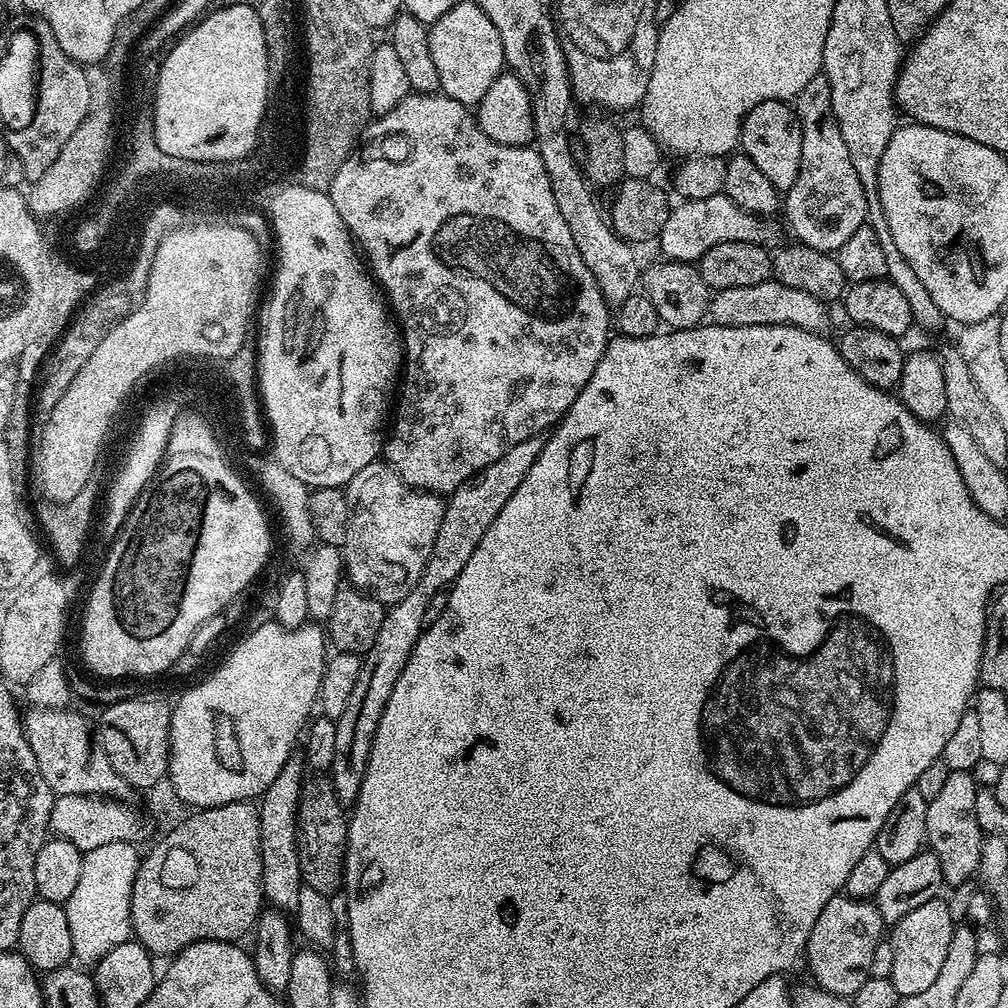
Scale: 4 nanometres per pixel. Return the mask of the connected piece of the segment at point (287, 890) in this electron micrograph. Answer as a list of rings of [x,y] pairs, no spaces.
[[[300,754],[292,755],[286,766],[282,766],[278,778],[270,782],[258,804],[261,818],[261,862],[264,867],[263,895],[267,903],[276,910],[295,910],[299,906],[302,852],[298,847],[298,817],[300,796],[304,793],[306,783],[304,768],[306,772],[305,757]]]

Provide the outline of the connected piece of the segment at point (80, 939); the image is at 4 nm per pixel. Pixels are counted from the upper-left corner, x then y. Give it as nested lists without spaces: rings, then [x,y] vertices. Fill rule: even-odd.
[[[132,842],[107,844],[84,853],[78,886],[74,886],[74,894],[70,894],[64,905],[70,922],[72,954],[81,965],[95,965],[107,952],[114,950],[114,946],[122,946],[122,942],[133,939],[132,887],[141,862],[134,845]]]

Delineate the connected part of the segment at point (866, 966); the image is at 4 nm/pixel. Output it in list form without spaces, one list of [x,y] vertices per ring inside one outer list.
[[[847,894],[830,897],[826,906],[822,906],[822,914],[818,914],[818,922],[812,924],[810,938],[807,940],[806,968],[808,966],[812,971],[811,979],[830,994],[855,997],[856,992],[862,990],[862,986],[870,976],[870,961],[874,955],[874,946],[878,946],[885,932],[886,925],[875,903],[865,902]]]

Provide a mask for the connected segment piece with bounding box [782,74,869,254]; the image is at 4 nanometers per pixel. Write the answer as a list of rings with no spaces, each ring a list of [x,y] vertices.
[[[815,76],[802,86],[794,98],[794,111],[800,121],[802,154],[798,178],[794,178],[794,186],[788,188],[782,200],[782,216],[788,219],[796,235],[793,237],[799,243],[835,254],[842,242],[866,223],[869,197],[858,178],[858,170],[854,170],[854,162],[850,162],[850,150],[846,150],[842,130],[838,130],[827,76]]]

